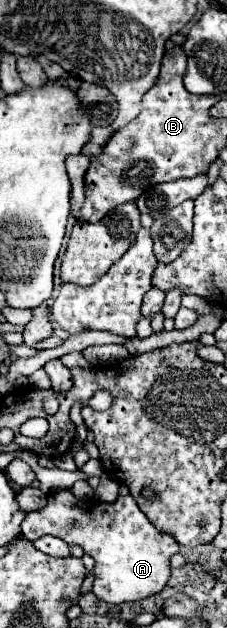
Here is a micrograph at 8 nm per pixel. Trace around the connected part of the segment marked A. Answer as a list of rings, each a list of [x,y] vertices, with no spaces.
[[[59,489],[51,495],[47,495],[47,505],[41,511],[27,513],[23,521],[23,537],[29,541],[39,539],[41,535],[59,537],[68,545],[81,545],[85,553],[89,553],[95,559],[95,583],[93,593],[107,601],[107,603],[123,603],[123,601],[139,601],[145,599],[157,591],[161,591],[169,579],[169,557],[179,551],[177,541],[159,531],[149,523],[149,519],[143,515],[143,511],[137,507],[135,499],[131,495],[119,497],[115,503],[95,503],[91,499],[77,499],[69,489]]]

